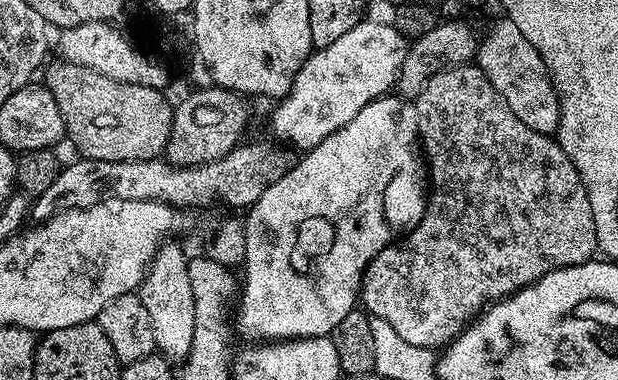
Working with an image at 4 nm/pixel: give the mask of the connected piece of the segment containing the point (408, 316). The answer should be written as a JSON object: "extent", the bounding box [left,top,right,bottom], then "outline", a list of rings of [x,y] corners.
{"extent":[360,64,598,348],"outline":[[[477,64],[432,76],[416,96],[414,107],[428,167],[426,211],[415,230],[385,246],[370,261],[362,276],[360,302],[373,317],[388,320],[408,344],[442,348],[491,304],[540,281],[548,272],[591,261],[598,241],[584,180],[564,148],[551,135],[528,128]]]}

